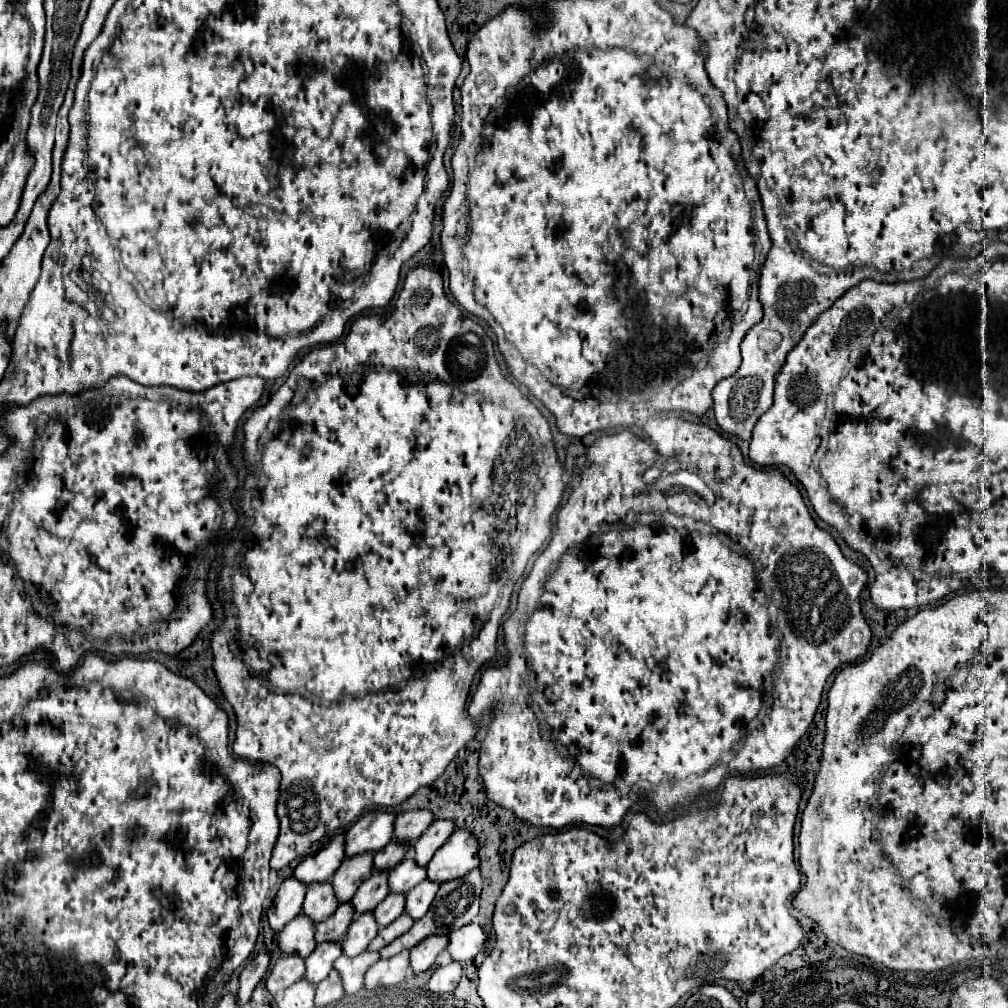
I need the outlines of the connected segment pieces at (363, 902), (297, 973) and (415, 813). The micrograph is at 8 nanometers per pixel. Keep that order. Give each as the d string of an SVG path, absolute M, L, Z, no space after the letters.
M374 870L374 874L356 890L352 904L356 912L362 914L374 910L388 896L388 892L388 870Z
M288 954L276 960L268 980L266 980L266 988L270 994L278 994L282 990L286 990L288 986L292 986L296 980L300 980L306 972L306 964L304 958L298 958L298 954Z
M408 810L398 814L394 834L400 842L414 842L432 822L434 814L430 810Z

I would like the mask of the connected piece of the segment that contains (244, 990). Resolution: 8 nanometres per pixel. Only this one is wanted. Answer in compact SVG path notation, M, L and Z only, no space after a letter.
M260 952L256 958L242 970L240 974L240 990L238 990L238 1004L244 1006L250 1002L250 994L256 988L256 984L264 978L270 964L270 952Z

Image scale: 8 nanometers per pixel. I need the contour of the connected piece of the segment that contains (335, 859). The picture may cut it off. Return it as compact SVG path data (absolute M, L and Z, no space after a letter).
M340 832L334 838L328 840L324 848L320 848L316 854L306 856L294 870L294 876L298 880L310 882L324 882L330 880L332 874L338 870L338 866L344 860L344 848L346 848L346 834Z

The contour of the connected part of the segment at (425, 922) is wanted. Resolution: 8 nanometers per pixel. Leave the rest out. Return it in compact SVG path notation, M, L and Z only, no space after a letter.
M474 868L470 874L462 876L462 878L456 878L454 882L444 882L430 906L430 910L426 912L424 918L416 920L414 926L398 936L394 942L390 942L388 946L384 946L380 950L382 958L392 958L396 956L402 948L414 948L420 940L424 940L426 936L430 934L450 934L450 930L456 930L468 922L472 922L472 918L478 914L478 900L480 900L480 892L482 892L482 876L480 876L480 870Z

